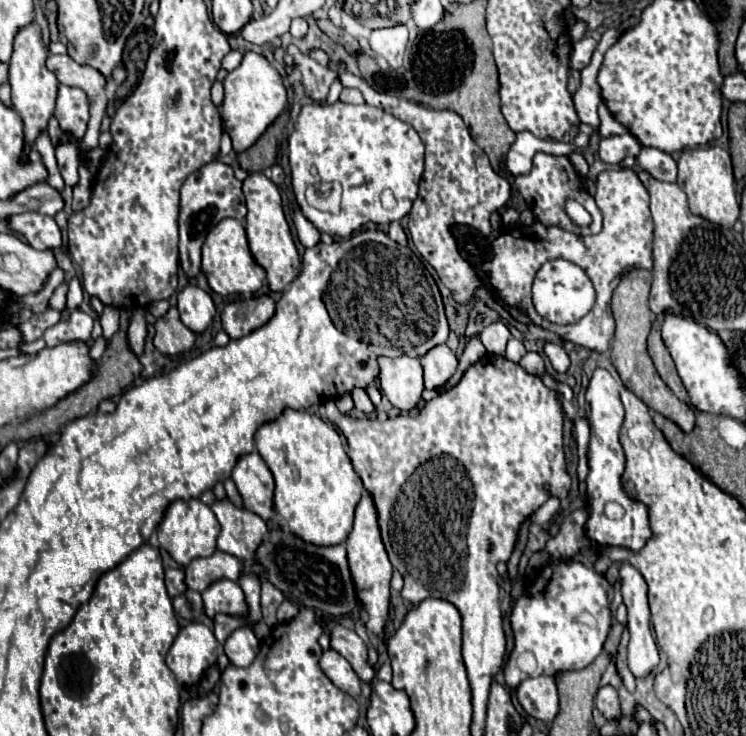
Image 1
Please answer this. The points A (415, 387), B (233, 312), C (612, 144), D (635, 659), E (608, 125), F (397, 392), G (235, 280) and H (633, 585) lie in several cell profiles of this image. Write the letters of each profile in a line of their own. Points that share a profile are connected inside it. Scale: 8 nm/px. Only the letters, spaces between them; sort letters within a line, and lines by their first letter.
A F
B
C
D H
E
G

